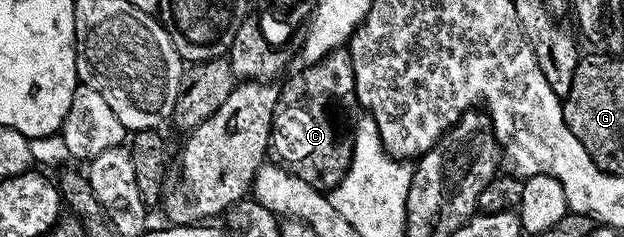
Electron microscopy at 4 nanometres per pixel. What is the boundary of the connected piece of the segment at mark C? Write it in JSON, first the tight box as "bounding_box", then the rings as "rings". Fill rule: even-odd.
{"bounding_box":[270,47,356,194],"rings":[[[350,47],[333,50],[315,64],[303,66],[287,81],[282,81],[279,101],[271,123],[270,151],[274,159],[292,172],[301,182],[309,182],[327,194],[338,186],[353,158],[353,129],[356,113],[343,112],[356,103],[355,75]]]}

